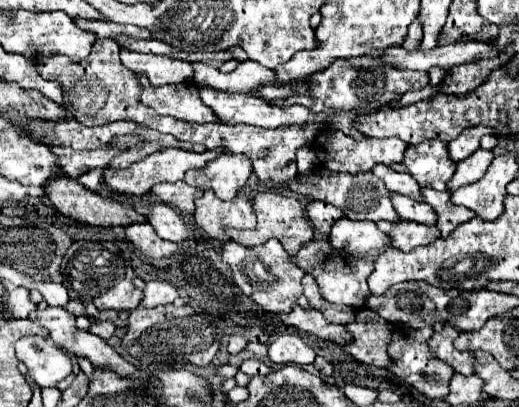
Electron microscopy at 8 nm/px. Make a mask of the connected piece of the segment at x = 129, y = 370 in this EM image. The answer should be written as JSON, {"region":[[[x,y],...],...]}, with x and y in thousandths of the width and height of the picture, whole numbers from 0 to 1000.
{"region":[[[89,754],[85,764],[69,759],[54,774],[62,789],[69,789],[81,808],[89,808],[100,828],[100,838],[123,857],[131,857],[135,867],[143,867],[146,877],[170,877],[177,887],[177,897],[189,897],[189,902],[212,902],[212,912],[224,912],[227,921],[239,921],[239,926],[274,926],[277,916],[250,897],[243,882],[235,882],[204,838],[198,838],[187,823],[181,823],[170,813],[154,813],[146,808],[146,779],[139,769],[131,769],[123,754]]]}

